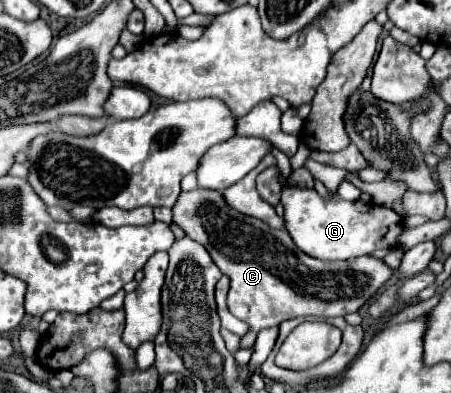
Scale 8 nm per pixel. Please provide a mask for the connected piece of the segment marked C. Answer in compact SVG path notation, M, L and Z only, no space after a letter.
M197 188L181 192L173 206L173 222L181 226L189 238L201 242L217 268L229 276L229 312L249 324L249 332L241 338L241 348L253 346L257 330L279 326L283 320L297 316L333 318L357 312L393 274L383 260L373 256L359 256L343 262L311 258L297 250L285 230L273 230L257 218L239 214L229 208L223 194L215 190Z

